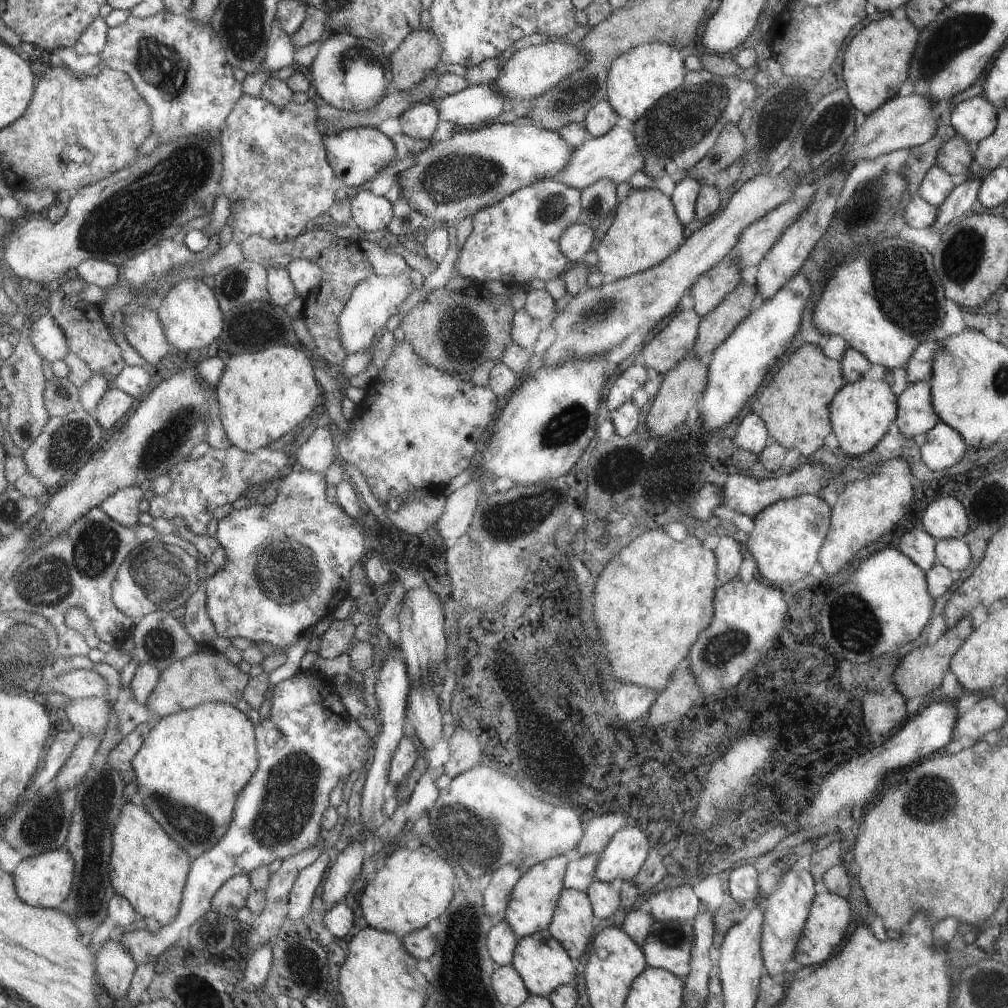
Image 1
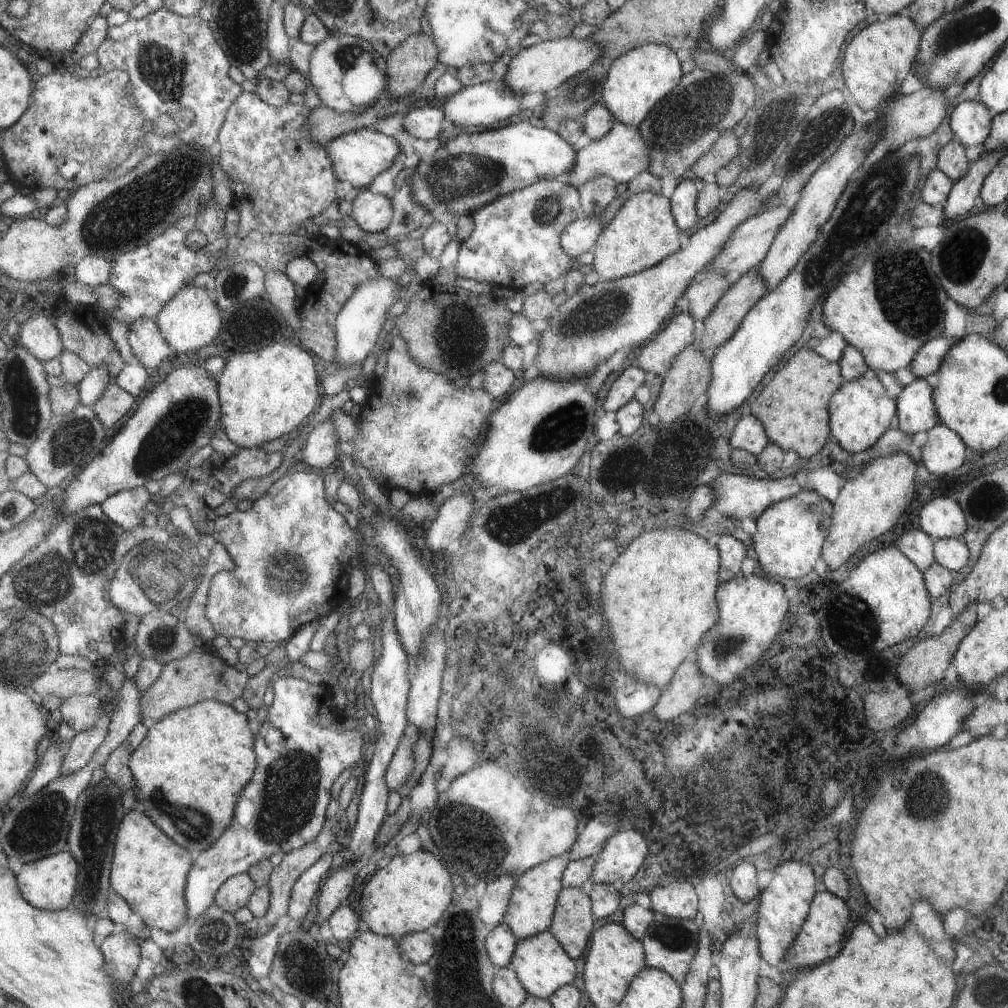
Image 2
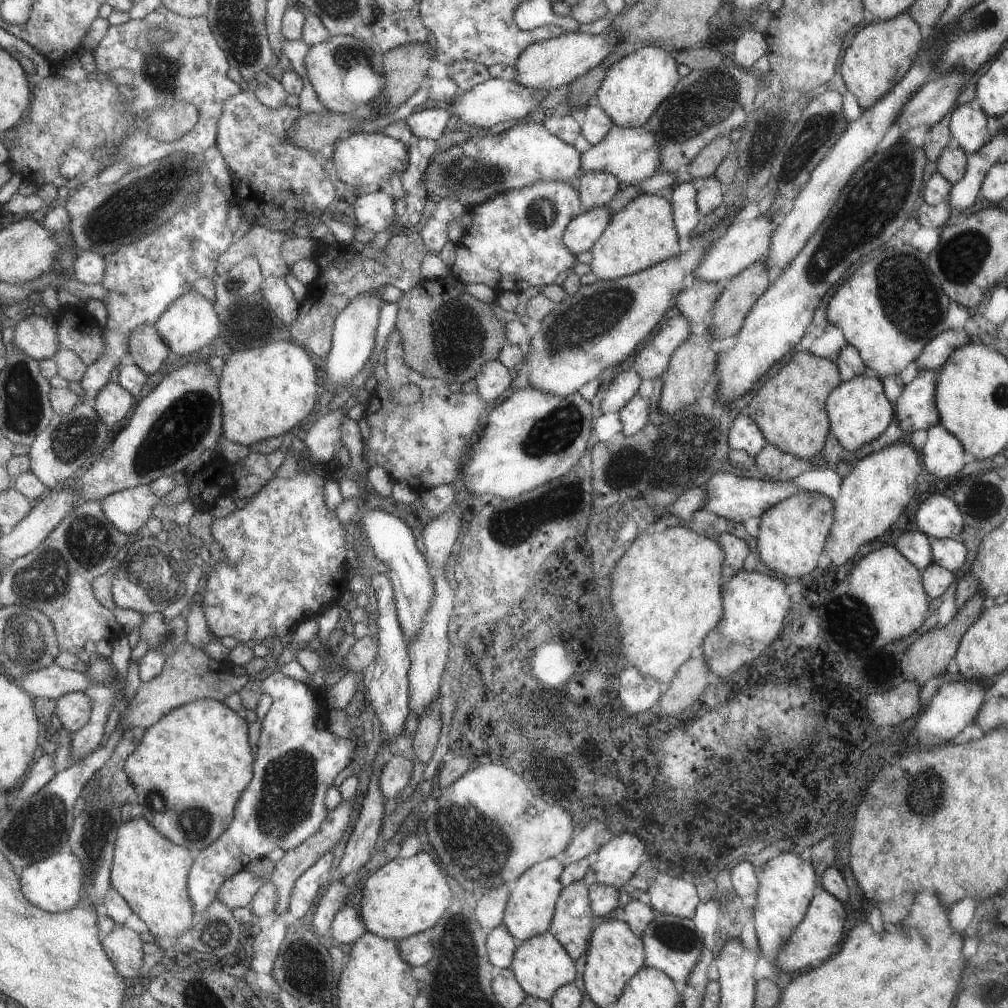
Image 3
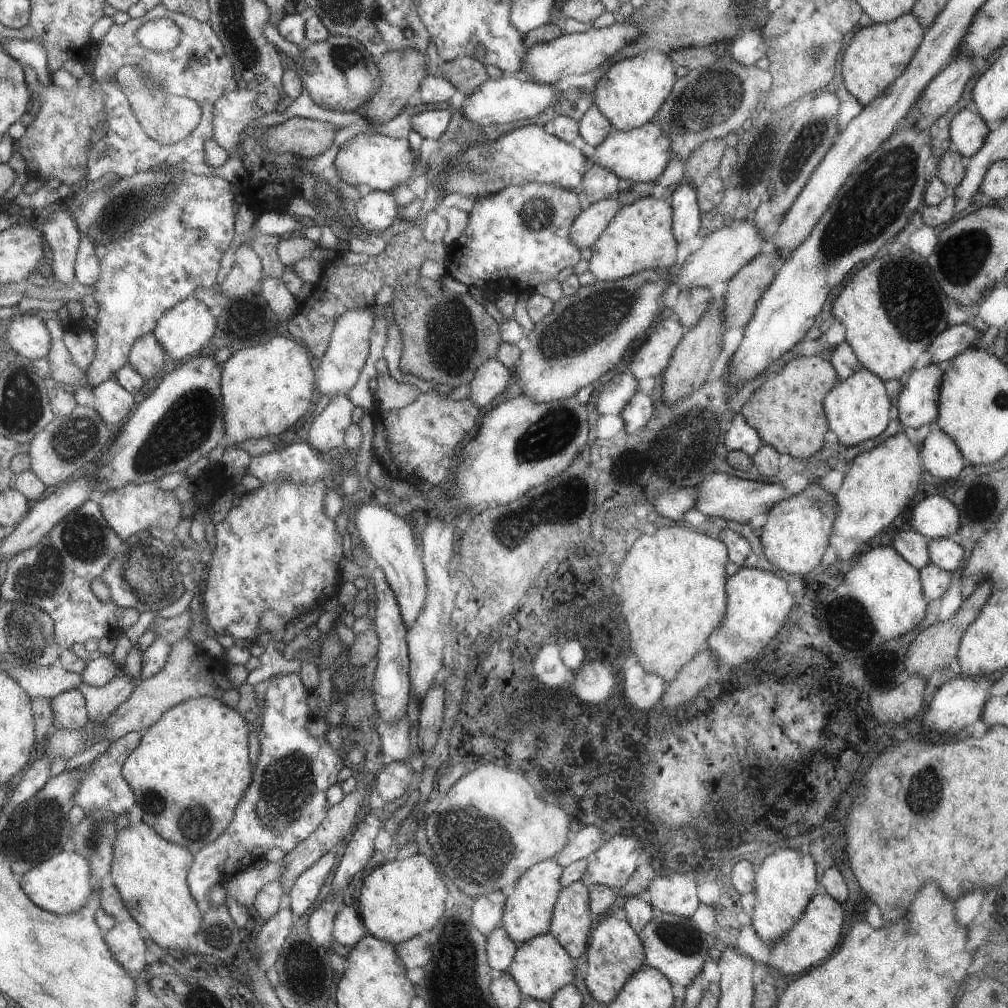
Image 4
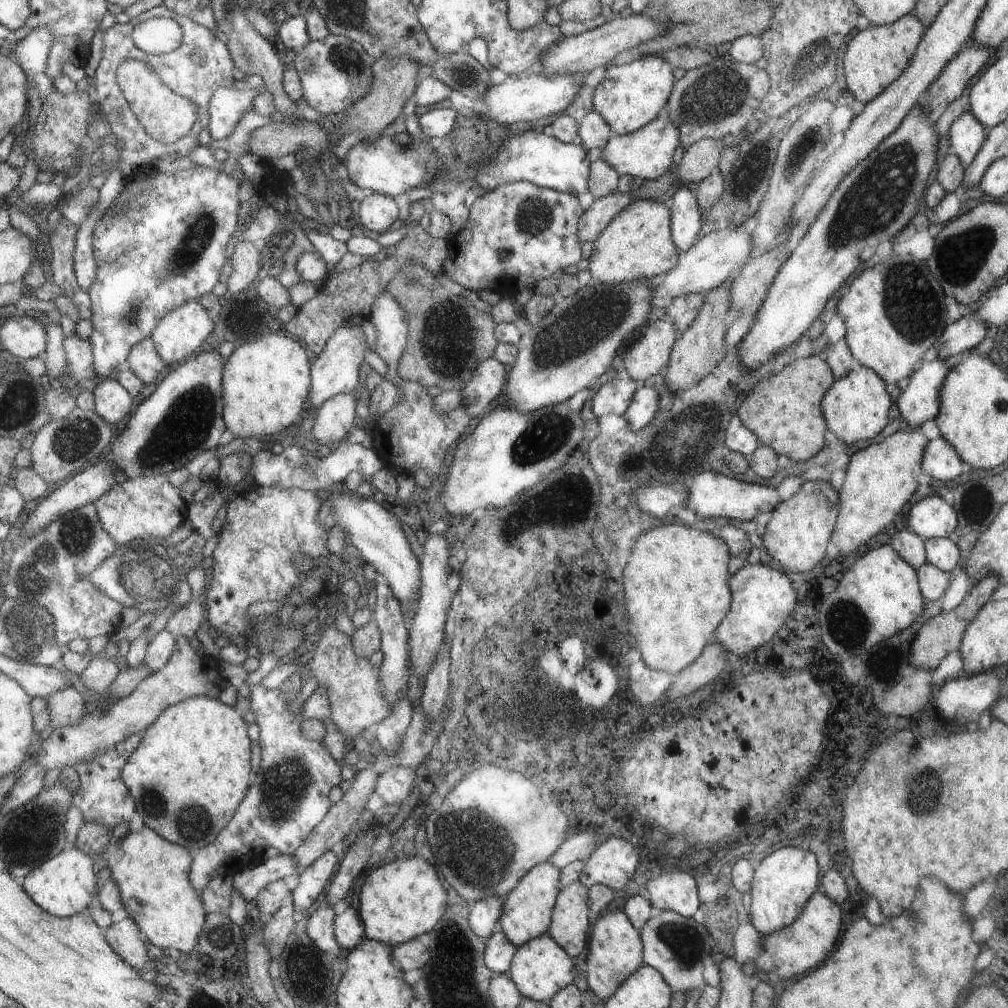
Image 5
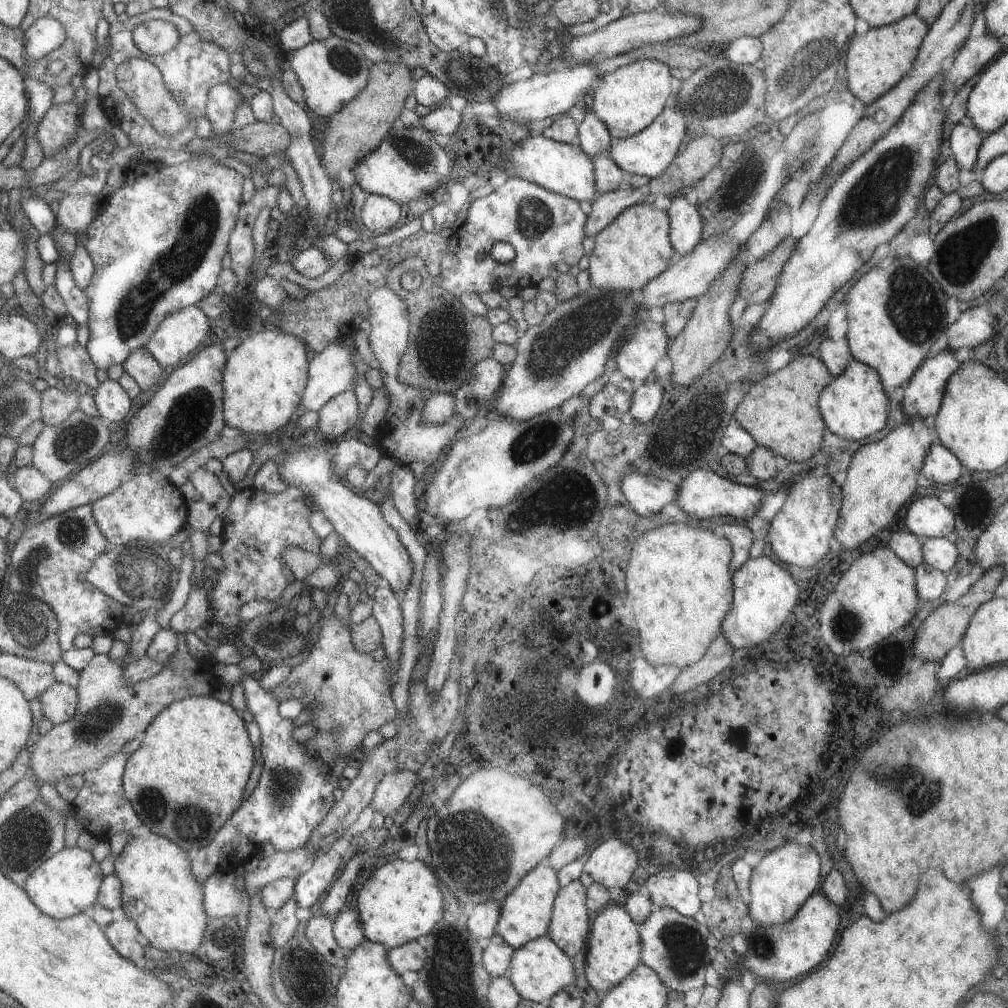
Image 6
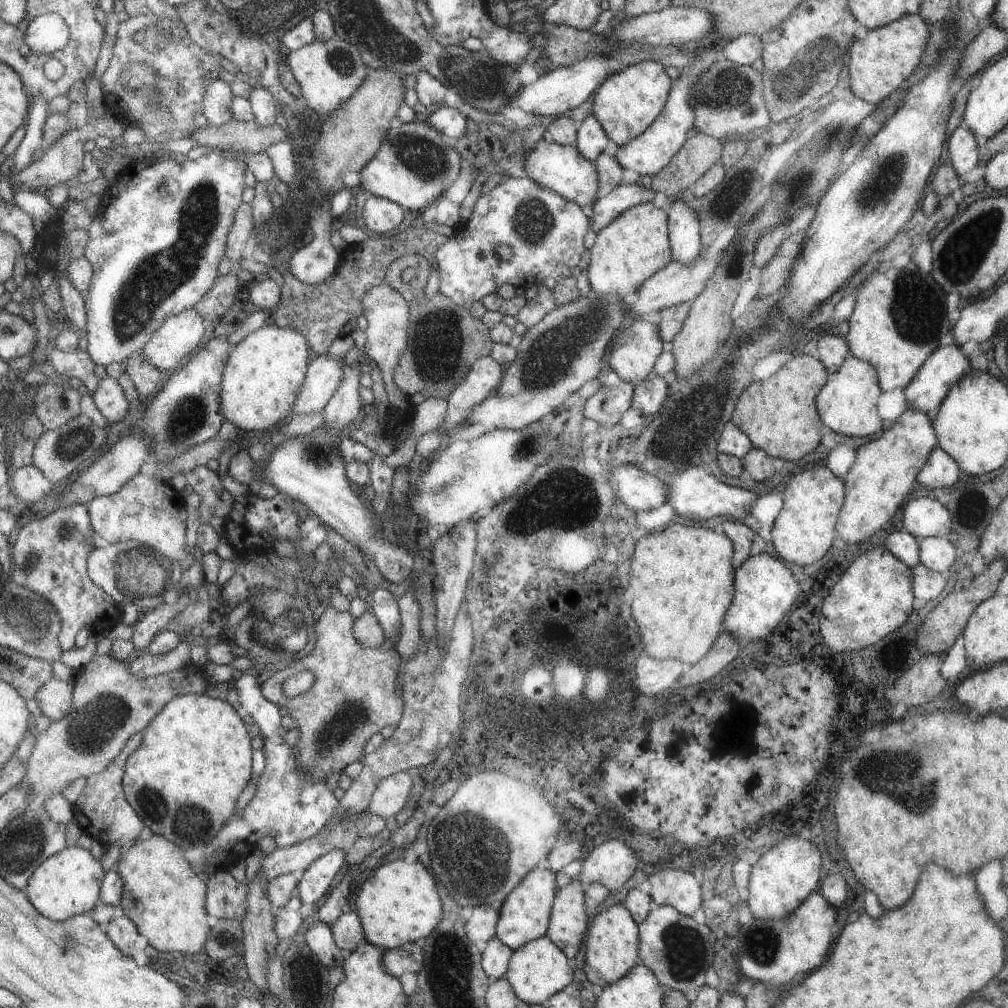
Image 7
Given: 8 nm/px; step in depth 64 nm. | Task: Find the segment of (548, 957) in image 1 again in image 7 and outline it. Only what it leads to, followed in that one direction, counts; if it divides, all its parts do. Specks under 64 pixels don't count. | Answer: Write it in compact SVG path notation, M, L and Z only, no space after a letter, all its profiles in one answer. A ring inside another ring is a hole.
M545 935L530 940L513 951L503 978L509 983L519 1002L541 1005L558 990L572 981L573 961L568 959Z

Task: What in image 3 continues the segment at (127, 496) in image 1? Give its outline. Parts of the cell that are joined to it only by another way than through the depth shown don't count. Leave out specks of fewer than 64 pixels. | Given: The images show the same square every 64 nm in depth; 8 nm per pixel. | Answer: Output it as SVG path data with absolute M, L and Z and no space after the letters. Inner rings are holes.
M139 485L113 493L101 504L108 519L122 533L133 535L145 531L145 522L153 517L153 506L165 507L159 503L161 498L151 490L151 486Z

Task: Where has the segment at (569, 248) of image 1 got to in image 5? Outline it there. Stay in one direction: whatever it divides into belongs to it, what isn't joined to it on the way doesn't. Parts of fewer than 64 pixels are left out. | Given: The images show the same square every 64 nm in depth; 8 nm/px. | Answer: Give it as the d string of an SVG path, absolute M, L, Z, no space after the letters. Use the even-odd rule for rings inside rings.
M615 190L608 195L594 199L583 209L576 226L577 240L583 244L592 243L597 235L609 224L609 221L633 199L631 194Z

